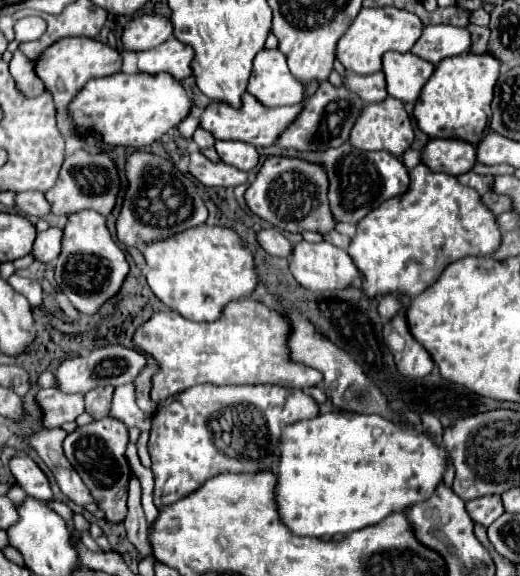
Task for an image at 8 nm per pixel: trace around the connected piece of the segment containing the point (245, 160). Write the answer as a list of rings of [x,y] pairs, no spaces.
[[[217,142],[215,150],[217,150],[217,154],[221,156],[221,160],[225,164],[231,164],[231,166],[235,166],[239,170],[245,170],[245,172],[251,172],[259,162],[259,154],[257,154],[253,144]]]

